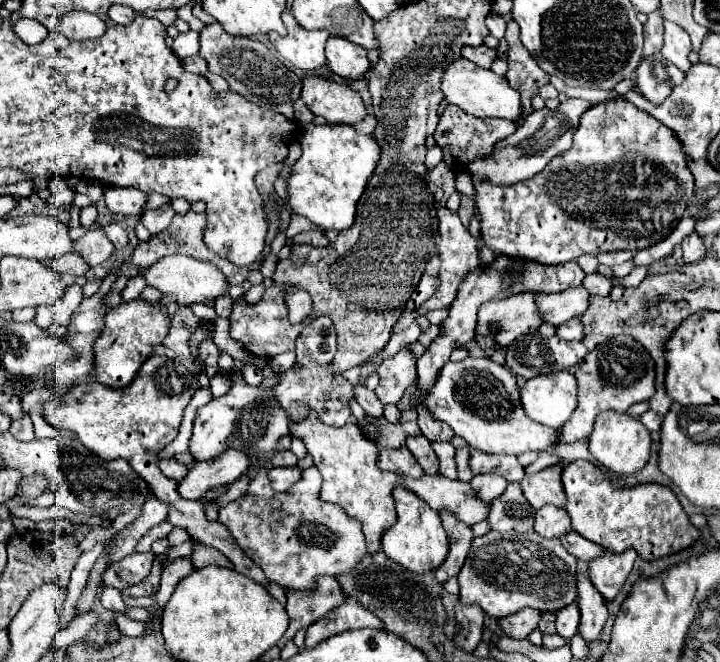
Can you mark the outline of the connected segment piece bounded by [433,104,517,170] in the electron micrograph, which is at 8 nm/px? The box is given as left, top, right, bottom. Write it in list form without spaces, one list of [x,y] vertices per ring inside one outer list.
[[[449,104],[445,108],[445,112],[441,114],[441,120],[439,120],[439,126],[435,130],[435,142],[443,148],[443,160],[459,170],[463,164],[467,164],[469,160],[473,160],[475,156],[487,156],[493,152],[493,146],[503,140],[505,136],[513,134],[515,132],[515,124],[513,122],[507,122],[507,120],[495,120],[495,118],[475,118],[467,112],[463,112],[459,106],[453,106]]]

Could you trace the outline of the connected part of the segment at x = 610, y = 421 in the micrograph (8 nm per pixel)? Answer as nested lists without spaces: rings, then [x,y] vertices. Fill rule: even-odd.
[[[601,412],[595,420],[595,428],[589,438],[589,452],[607,470],[615,474],[633,474],[641,470],[649,460],[651,436],[649,436],[649,430],[637,418],[631,418],[629,414]]]

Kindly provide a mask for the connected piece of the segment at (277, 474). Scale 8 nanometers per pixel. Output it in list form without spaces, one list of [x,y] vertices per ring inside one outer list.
[[[271,468],[269,480],[275,492],[287,492],[295,482],[299,482],[301,470],[299,468]]]

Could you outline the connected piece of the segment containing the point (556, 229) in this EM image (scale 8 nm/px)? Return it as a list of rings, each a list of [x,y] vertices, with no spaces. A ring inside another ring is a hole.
[[[625,98],[593,104],[583,114],[583,122],[575,130],[575,144],[567,152],[559,154],[543,172],[533,176],[529,182],[525,180],[511,186],[477,182],[475,190],[475,208],[479,212],[481,238],[485,244],[495,254],[527,258],[541,264],[561,264],[583,254],[597,256],[601,252],[635,252],[649,248],[665,240],[675,230],[687,212],[689,198],[695,196],[693,174],[687,166],[687,156],[683,156],[683,146],[679,140],[675,140],[675,132],[671,132],[671,128],[663,128],[659,120],[635,108]],[[643,156],[657,160],[657,164],[663,168],[655,168],[655,164],[651,164],[651,160],[643,160]]]

